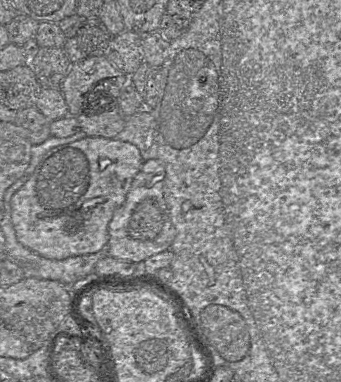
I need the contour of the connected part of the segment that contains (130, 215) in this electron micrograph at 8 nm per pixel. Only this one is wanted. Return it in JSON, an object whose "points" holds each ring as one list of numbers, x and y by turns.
{"points":[[159,159,144,161,132,181,126,200,114,213,109,223,109,241,105,254,134,264,144,263,148,258,170,251,175,237,163,193,165,167]]}

